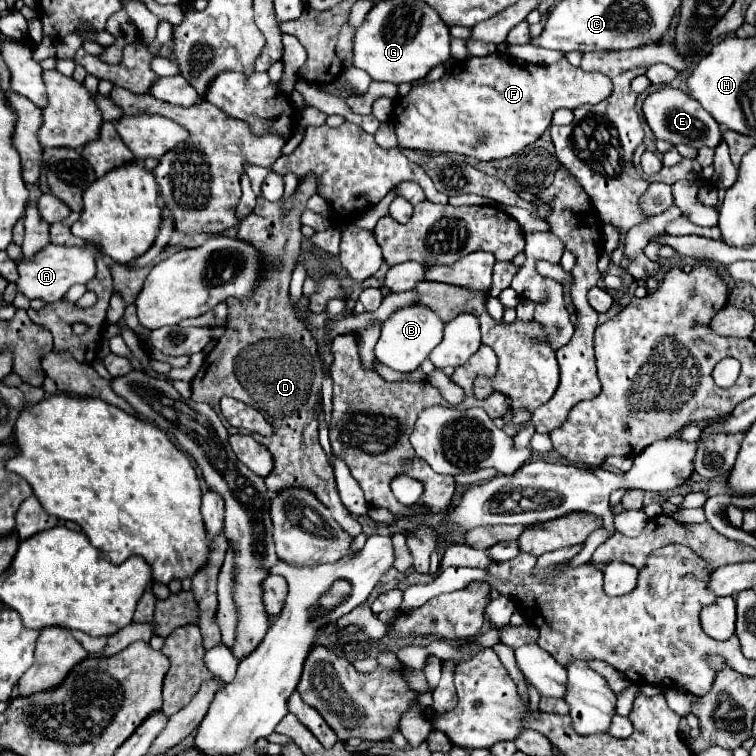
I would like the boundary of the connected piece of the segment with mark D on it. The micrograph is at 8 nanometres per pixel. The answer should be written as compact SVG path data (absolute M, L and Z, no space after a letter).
M315 177L301 183L295 191L295 205L287 215L283 215L283 211L281 211L281 201L271 203L265 197L259 197L253 213L247 215L239 223L237 239L243 239L243 241L251 243L259 251L259 255L263 259L263 279L259 279L259 287L255 287L255 293L251 297L247 297L247 299L227 299L229 323L227 323L225 335L217 341L213 351L205 355L203 367L199 369L195 379L191 381L191 391L193 391L191 399L209 403L211 407L219 407L219 399L227 395L227 397L239 399L239 401L255 407L267 419L267 423L271 423L271 427L273 427L273 433L269 437L257 437L257 441L263 443L273 453L273 459L275 459L275 467L273 467L271 475L265 479L267 489L273 495L277 495L279 491L283 491L287 487L307 487L307 491L311 491L331 511L333 519L351 537L357 537L361 533L361 523L341 503L339 493L337 493L337 485L335 485L335 477L333 477L333 467L329 465L327 453L323 451L323 447L319 443L321 361L319 361L319 353L317 353L317 343L315 343L311 331L305 329L305 325L299 321L299 317L295 313L295 307L289 299L291 271L293 271L293 267L295 267L295 263L299 261L299 255L301 255L301 247L299 247L299 243L301 243L301 223L299 223L299 217L305 211L307 199L311 195L315 195L315 191L317 191Z

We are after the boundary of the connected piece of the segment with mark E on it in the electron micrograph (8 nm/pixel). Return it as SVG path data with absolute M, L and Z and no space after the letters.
M661 87L659 91L651 93L643 101L643 113L645 113L645 119L651 127L651 131L655 133L655 137L665 139L673 145L683 143L683 145L689 145L695 149L701 149L705 145L705 147L715 149L723 141L723 133L721 133L719 123L695 99L691 99L681 89Z

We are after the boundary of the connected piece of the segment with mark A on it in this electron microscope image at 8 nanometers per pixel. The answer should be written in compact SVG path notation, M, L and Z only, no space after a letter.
M49 243L31 259L23 257L17 263L17 271L19 271L19 279L15 281L17 291L23 293L27 299L41 299L45 303L59 301L69 287L73 287L75 283L87 283L89 279L95 277L95 271L97 271L95 259L99 255L101 251L95 249L93 245L87 245L85 249L81 249L81 247L65 247L65 245Z

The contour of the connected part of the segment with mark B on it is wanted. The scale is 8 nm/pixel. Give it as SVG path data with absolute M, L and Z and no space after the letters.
M421 303L401 307L383 323L383 331L381 331L381 337L379 337L377 347L375 347L375 357L383 365L387 365L395 371L411 373L441 343L443 327L445 327L445 323L435 315L435 311L431 311L429 307L423 307Z

